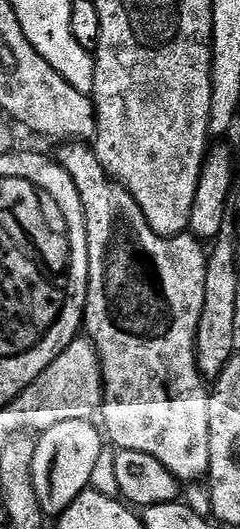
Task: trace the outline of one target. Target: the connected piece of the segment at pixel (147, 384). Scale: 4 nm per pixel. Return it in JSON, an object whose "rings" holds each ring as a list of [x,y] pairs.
{"rings":[[[65,144],[61,150],[55,154],[56,161],[69,174],[77,192],[79,200],[83,206],[83,216],[85,217],[85,227],[87,228],[87,252],[89,253],[89,291],[85,301],[85,321],[83,323],[84,333],[87,335],[97,355],[101,361],[101,379],[105,385],[105,394],[101,398],[101,408],[99,411],[100,425],[103,427],[103,434],[117,445],[118,451],[130,450],[131,452],[147,452],[147,456],[155,456],[167,472],[171,472],[177,478],[178,483],[193,482],[196,478],[204,479],[209,473],[209,461],[211,460],[211,436],[209,435],[209,395],[206,383],[197,371],[197,357],[195,356],[195,340],[197,339],[197,329],[199,328],[199,316],[203,312],[203,287],[207,284],[207,250],[192,233],[177,234],[174,238],[164,238],[159,236],[147,224],[143,212],[133,199],[125,186],[120,182],[115,182],[99,164],[97,153],[85,144]]]}

